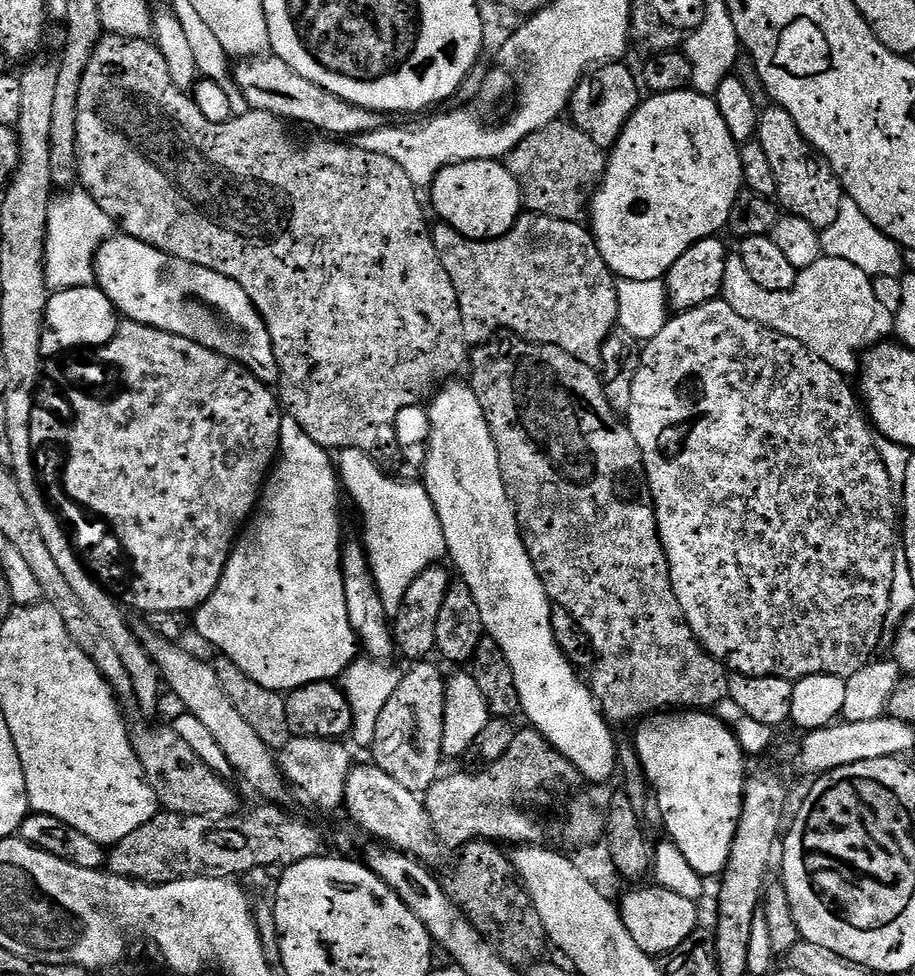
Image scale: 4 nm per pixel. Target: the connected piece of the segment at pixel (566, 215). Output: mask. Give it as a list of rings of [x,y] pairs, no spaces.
[[[557,118],[550,126],[542,126],[542,130],[534,130],[506,157],[510,174],[514,174],[514,182],[520,187],[520,198],[528,212],[536,212],[540,216],[549,216],[559,220],[581,219],[580,215],[589,211],[592,195],[600,187],[604,179],[604,168],[608,164],[605,149],[599,148],[594,138],[586,138],[582,130],[564,118]]]

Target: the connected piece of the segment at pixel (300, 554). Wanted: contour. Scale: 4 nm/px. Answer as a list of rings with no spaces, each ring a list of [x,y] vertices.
[[[285,418],[280,451],[260,503],[232,549],[222,582],[194,613],[194,632],[266,690],[287,694],[310,682],[335,681],[358,659],[358,641],[346,614],[342,586],[340,496],[342,500],[342,485],[329,449],[318,446],[298,422]]]

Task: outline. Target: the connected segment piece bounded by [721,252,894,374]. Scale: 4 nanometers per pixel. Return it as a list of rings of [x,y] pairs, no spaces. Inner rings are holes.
[[[731,253],[726,262],[721,297],[742,318],[802,342],[834,370],[845,374],[857,373],[861,353],[876,347],[894,332],[894,314],[878,302],[872,280],[847,260],[836,257],[823,255],[813,266],[799,269],[790,290],[770,291],[750,278],[739,253]]]

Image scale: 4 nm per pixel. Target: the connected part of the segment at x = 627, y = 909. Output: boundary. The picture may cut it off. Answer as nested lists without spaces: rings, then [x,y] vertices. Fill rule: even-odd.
[[[659,886],[651,887],[640,888],[637,892],[630,893],[624,901],[619,901],[618,907],[622,922],[626,930],[630,930],[630,938],[634,938],[638,950],[653,958],[664,958],[675,948],[682,946],[682,942],[686,942],[690,934],[697,932],[698,904],[690,898],[682,898],[682,894],[674,894],[674,890],[666,890]]]

